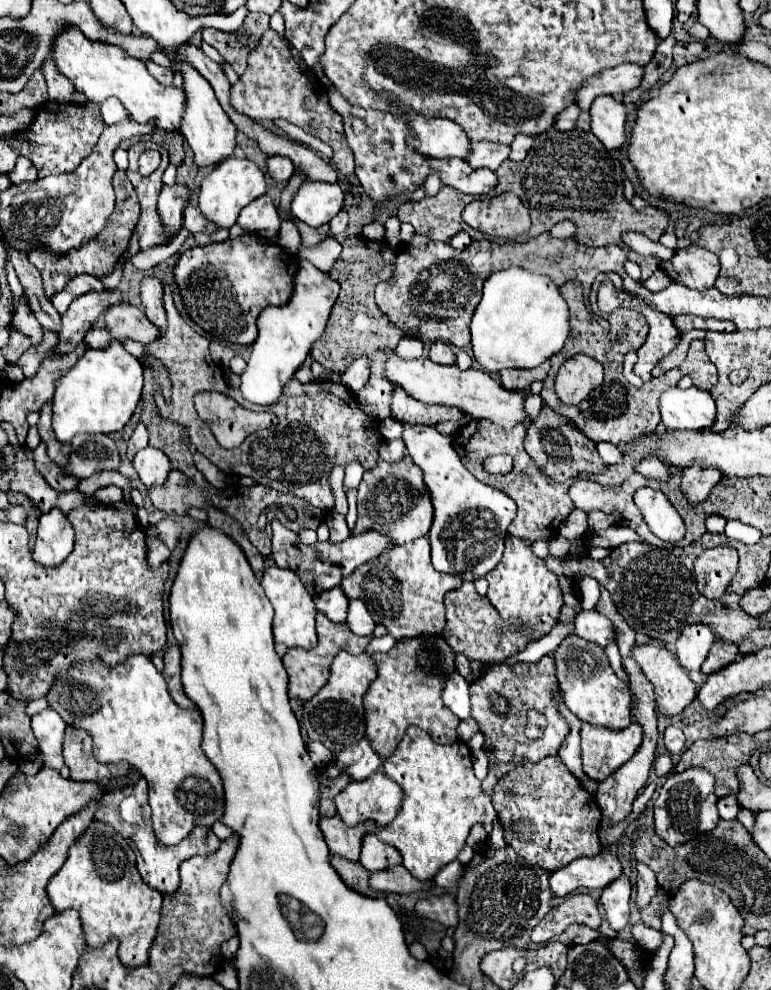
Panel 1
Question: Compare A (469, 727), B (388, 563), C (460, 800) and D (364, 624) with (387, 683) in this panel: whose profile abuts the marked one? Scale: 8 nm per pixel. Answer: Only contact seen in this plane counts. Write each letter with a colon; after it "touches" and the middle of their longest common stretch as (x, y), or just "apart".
A: touches (456, 731)
B: touches (419, 634)
C: touches (427, 733)
D: apart

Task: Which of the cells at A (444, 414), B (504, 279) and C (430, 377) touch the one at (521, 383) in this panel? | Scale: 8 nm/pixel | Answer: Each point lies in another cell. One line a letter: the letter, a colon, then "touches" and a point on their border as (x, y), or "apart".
A: apart
B: touches (524, 368)
C: touches (508, 389)

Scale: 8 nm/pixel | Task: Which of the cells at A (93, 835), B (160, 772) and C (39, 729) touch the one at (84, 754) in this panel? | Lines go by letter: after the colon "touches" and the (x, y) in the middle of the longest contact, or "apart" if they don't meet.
A: apart
B: touches (92, 748)
C: touches (61, 745)

